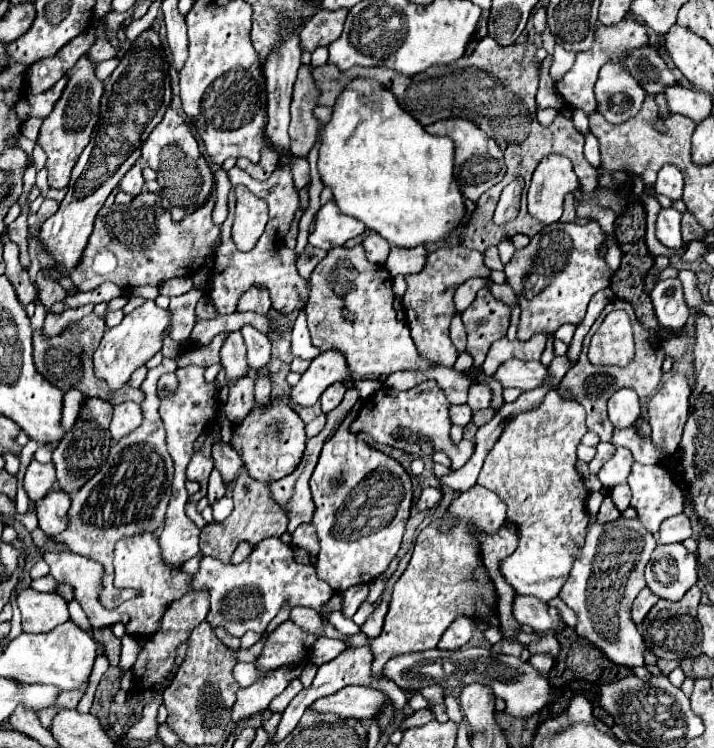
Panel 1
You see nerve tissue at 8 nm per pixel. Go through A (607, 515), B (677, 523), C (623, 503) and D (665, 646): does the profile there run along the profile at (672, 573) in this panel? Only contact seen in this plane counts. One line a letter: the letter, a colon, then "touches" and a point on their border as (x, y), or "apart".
A: apart
B: touches (670, 543)
C: apart
D: touches (680, 598)

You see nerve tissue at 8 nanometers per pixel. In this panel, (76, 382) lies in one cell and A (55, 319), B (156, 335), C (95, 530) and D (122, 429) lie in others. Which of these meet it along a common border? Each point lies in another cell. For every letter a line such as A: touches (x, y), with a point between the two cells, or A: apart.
A: touches (66, 328)
B: touches (94, 368)
C: touches (144, 395)
D: touches (128, 400)

